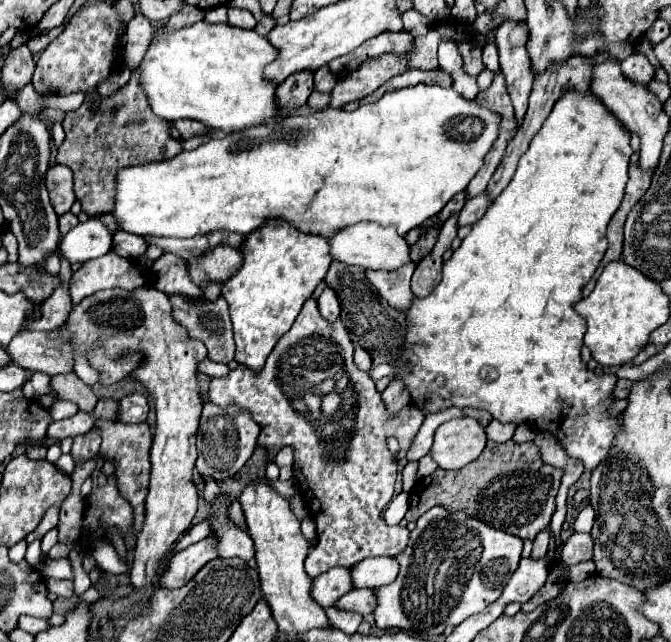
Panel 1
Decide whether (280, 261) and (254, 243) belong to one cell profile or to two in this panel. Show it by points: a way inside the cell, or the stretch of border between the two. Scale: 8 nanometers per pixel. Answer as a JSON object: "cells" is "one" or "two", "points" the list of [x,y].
{"cells":"one","points":[[268,252]]}

